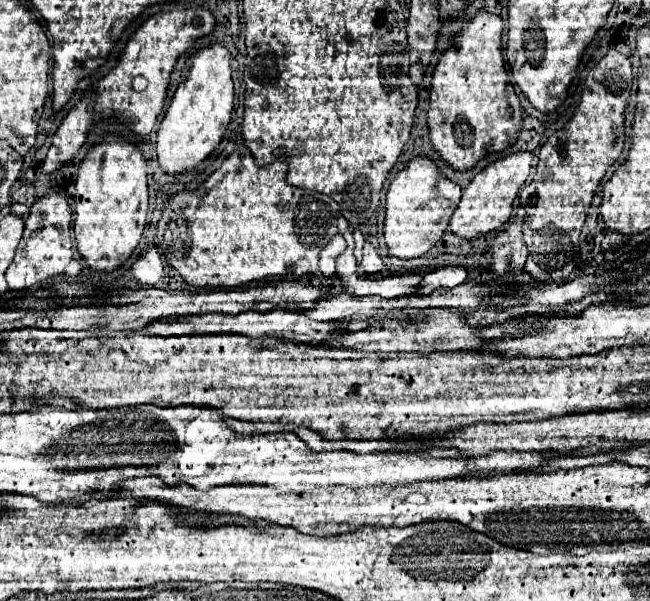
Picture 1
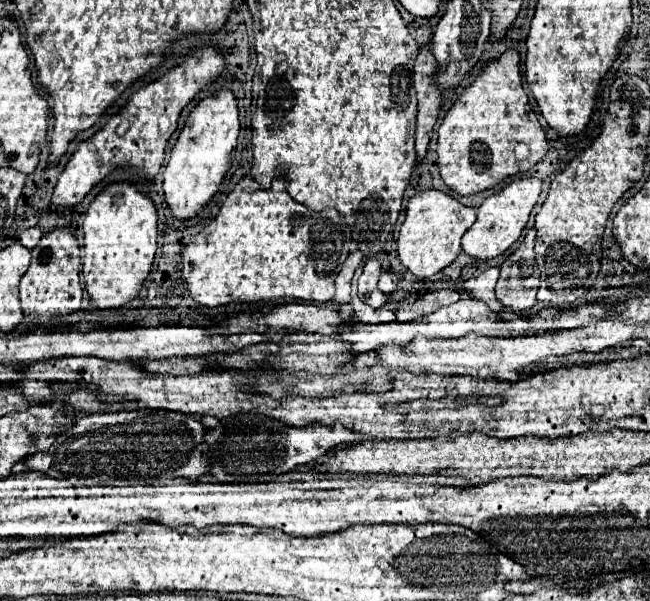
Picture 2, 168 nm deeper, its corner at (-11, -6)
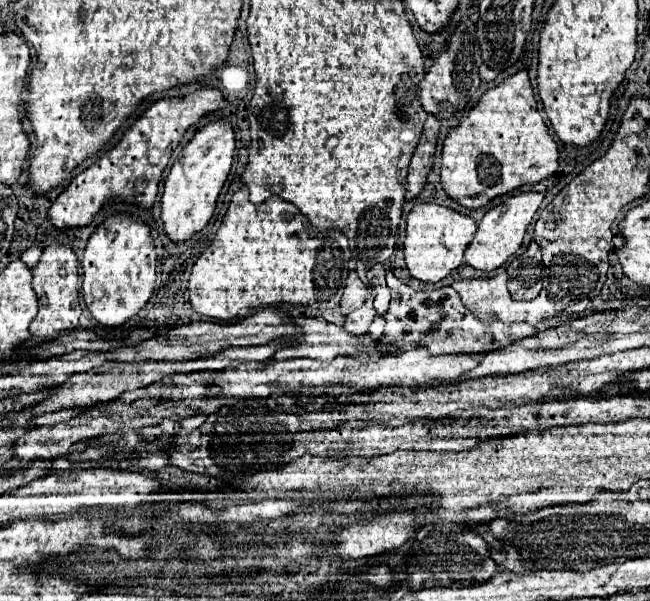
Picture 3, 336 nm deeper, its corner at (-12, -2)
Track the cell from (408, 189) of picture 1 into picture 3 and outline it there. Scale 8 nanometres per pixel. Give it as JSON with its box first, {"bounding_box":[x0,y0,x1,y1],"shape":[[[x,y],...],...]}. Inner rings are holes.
{"bounding_box":[404,203,476,283],"shape":[[[416,203],[408,213],[406,225],[406,241],[404,241],[404,257],[406,267],[412,277],[436,283],[450,275],[464,261],[464,251],[472,241],[476,231],[476,221],[470,215],[458,213],[450,207],[442,207],[436,203]]]}

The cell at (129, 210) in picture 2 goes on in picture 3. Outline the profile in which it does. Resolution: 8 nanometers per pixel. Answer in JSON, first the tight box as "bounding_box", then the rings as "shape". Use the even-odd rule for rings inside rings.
{"bounding_box":[82,213,156,327],"shape":[[[112,213],[100,223],[82,257],[82,297],[88,311],[102,327],[120,327],[134,317],[150,299],[156,281],[156,247],[150,227],[134,217]]]}

